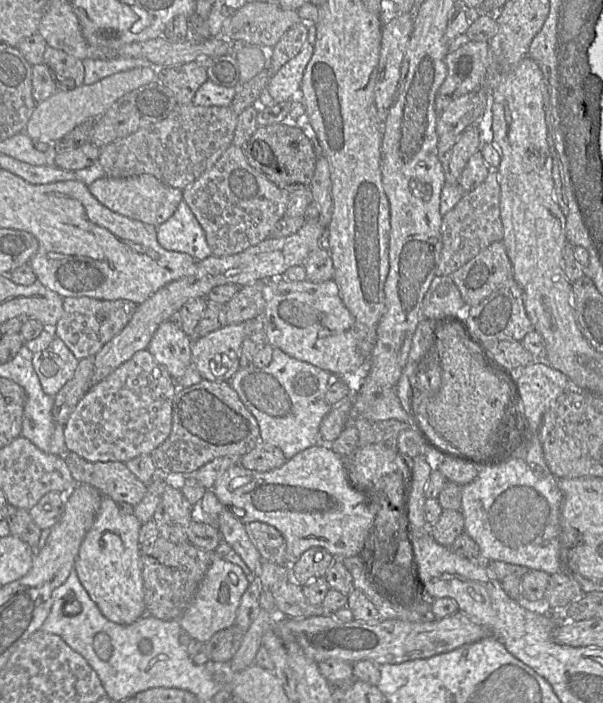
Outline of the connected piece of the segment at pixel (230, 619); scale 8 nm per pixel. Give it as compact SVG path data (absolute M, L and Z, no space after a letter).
M213 558L193 600L178 619L182 631L193 639L206 643L217 632L234 625L242 595L249 584L238 565Z

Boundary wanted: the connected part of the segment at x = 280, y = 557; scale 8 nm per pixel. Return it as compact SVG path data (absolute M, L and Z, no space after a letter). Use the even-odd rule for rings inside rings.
M251 522L245 528L263 560L277 565L287 564L287 544L275 527L263 522Z

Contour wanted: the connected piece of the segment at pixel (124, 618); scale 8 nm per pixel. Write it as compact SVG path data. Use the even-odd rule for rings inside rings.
M103 496L74 563L74 570L91 600L108 620L120 625L129 625L146 614L138 542L142 525L134 514L121 514L117 503Z

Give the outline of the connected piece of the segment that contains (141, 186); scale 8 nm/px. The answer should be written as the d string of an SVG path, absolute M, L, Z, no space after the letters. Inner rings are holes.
M148 174L130 178L103 177L91 183L88 190L101 205L112 212L155 227L168 220L183 200L180 189L163 184L154 176Z

